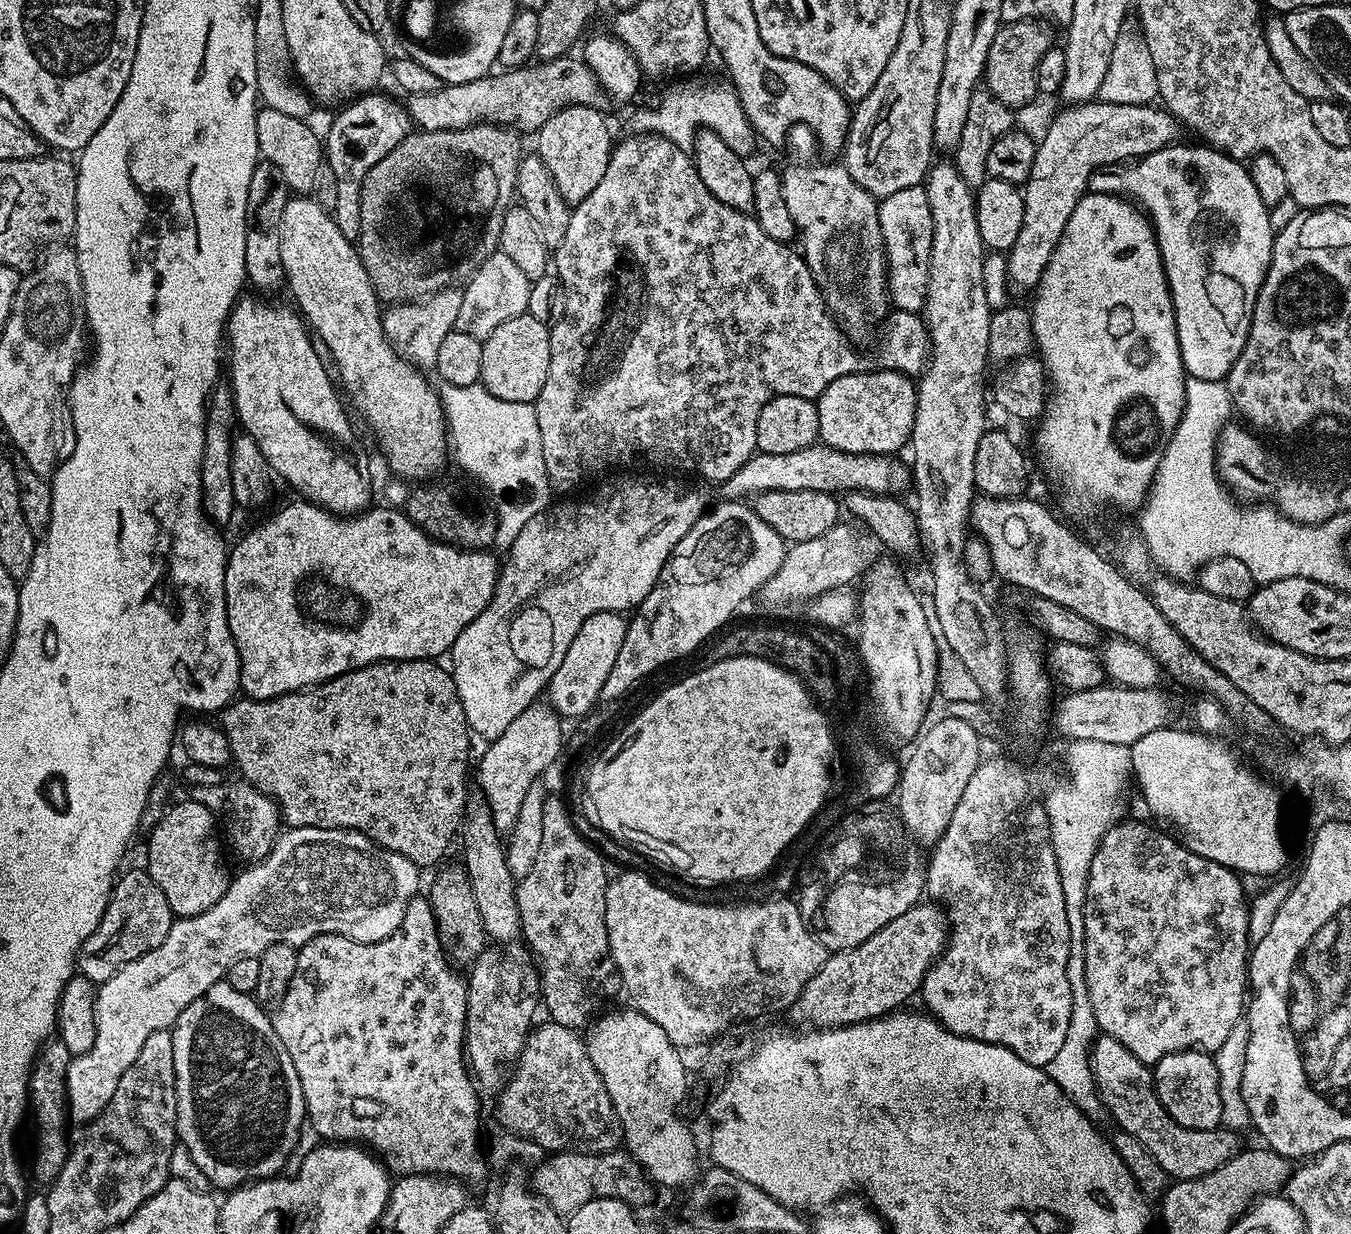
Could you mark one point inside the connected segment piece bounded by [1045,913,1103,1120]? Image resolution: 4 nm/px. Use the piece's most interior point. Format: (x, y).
(1071, 1070)

